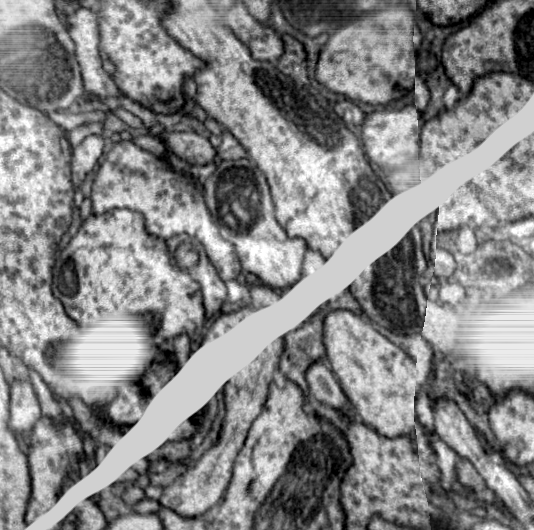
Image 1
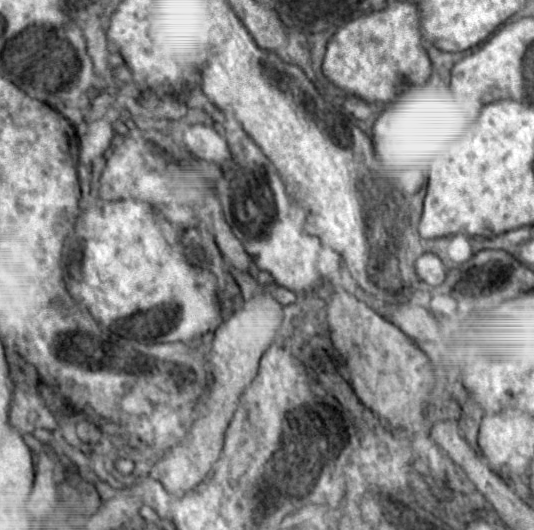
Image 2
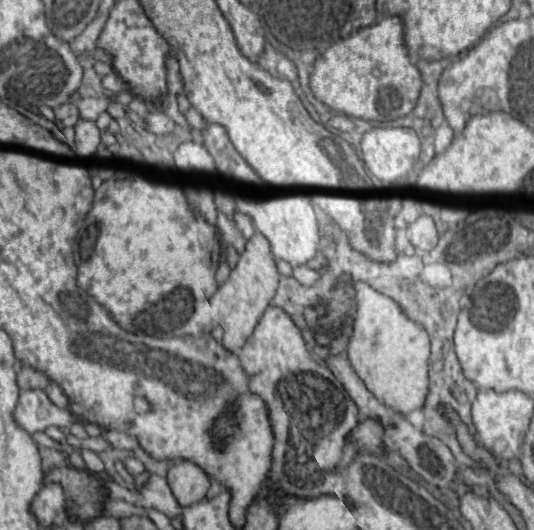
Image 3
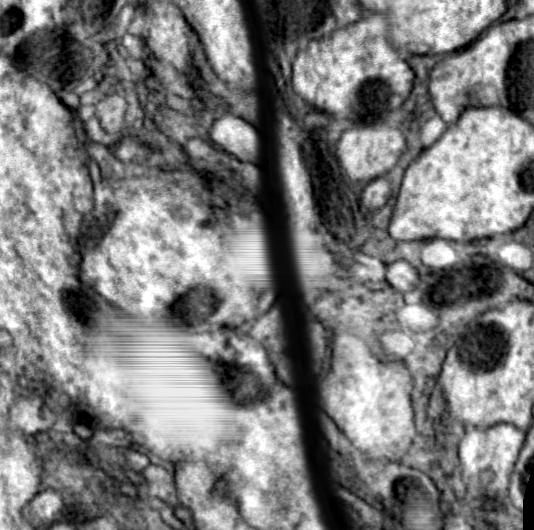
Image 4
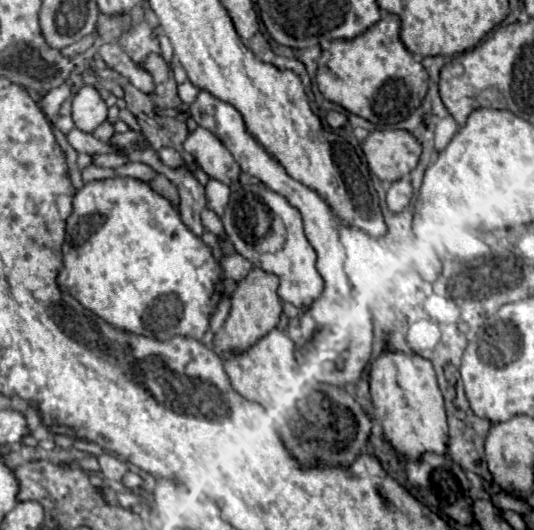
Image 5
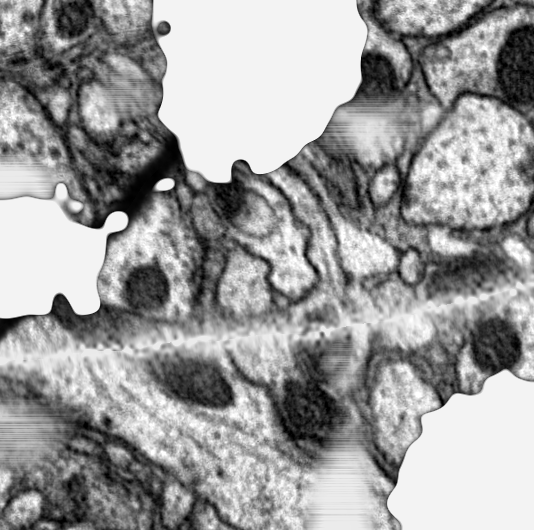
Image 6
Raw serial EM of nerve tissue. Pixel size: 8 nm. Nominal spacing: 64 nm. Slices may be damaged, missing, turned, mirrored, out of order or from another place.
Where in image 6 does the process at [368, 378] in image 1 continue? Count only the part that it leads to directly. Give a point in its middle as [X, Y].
[410, 426]

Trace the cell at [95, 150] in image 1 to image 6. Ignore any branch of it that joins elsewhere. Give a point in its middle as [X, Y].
[97, 103]

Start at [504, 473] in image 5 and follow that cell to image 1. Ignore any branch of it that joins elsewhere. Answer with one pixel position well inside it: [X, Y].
[521, 426]

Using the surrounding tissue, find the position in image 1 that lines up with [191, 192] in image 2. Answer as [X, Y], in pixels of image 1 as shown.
[181, 197]

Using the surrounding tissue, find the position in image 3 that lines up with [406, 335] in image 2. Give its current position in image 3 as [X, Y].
[400, 305]

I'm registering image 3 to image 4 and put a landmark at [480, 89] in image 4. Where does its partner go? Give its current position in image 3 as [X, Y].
[483, 94]

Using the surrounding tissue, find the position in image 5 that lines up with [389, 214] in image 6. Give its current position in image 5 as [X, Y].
[400, 227]

